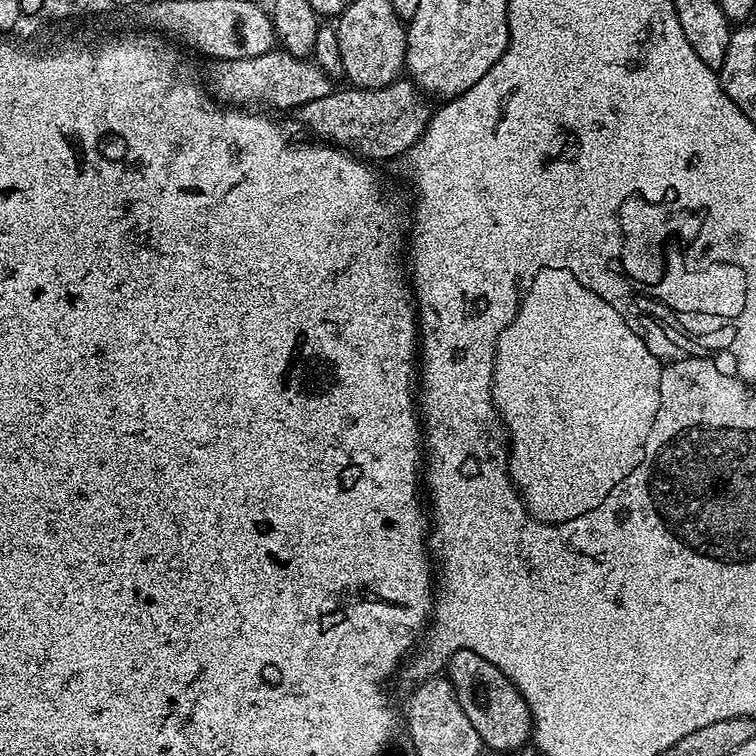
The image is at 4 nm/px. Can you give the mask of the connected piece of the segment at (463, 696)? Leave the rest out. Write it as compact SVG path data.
M469 648L455 649L446 660L446 676L452 683L452 688L458 694L462 710L468 713L471 725L481 736L481 742L496 752L508 752L511 748L520 748L530 740L530 724L526 719L524 699L520 691L509 682L506 674L498 670L490 662L473 656Z

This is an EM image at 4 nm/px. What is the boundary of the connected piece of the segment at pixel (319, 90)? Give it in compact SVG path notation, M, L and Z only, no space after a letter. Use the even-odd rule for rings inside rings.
M279 46L266 54L258 54L258 58L217 60L211 66L207 80L211 95L228 106L273 104L276 108L296 110L334 90L333 81L313 61L291 55Z

